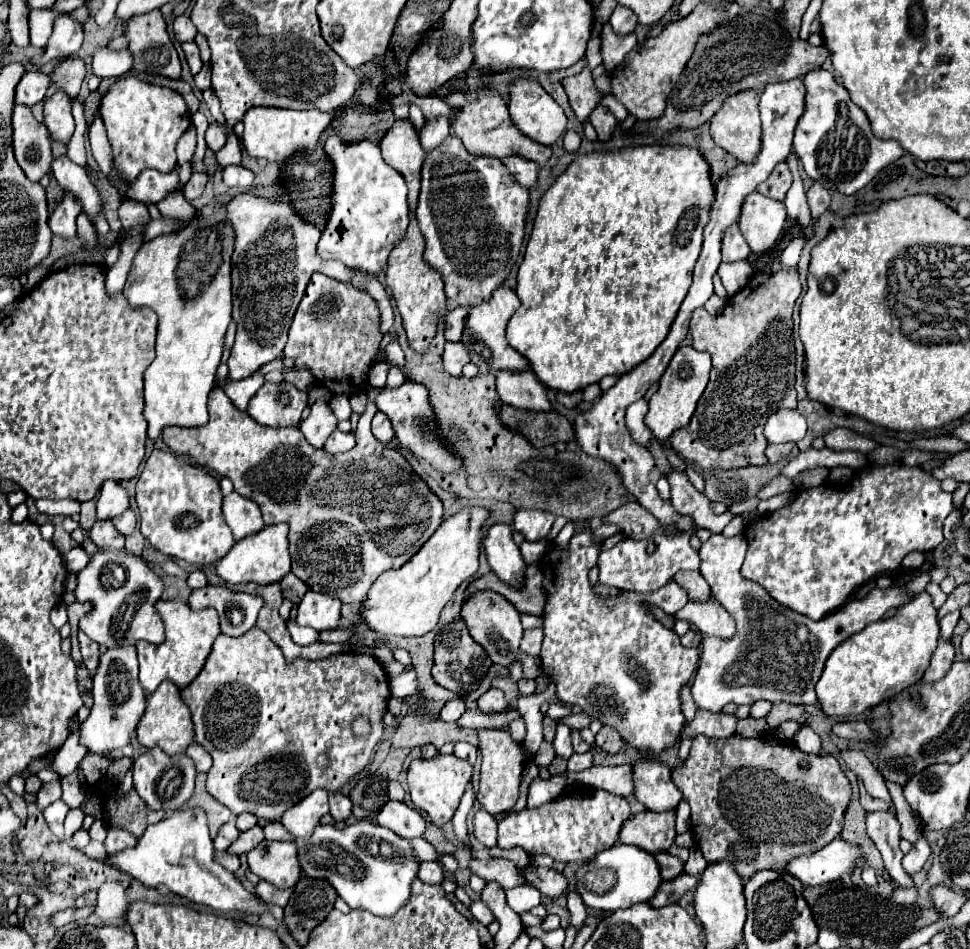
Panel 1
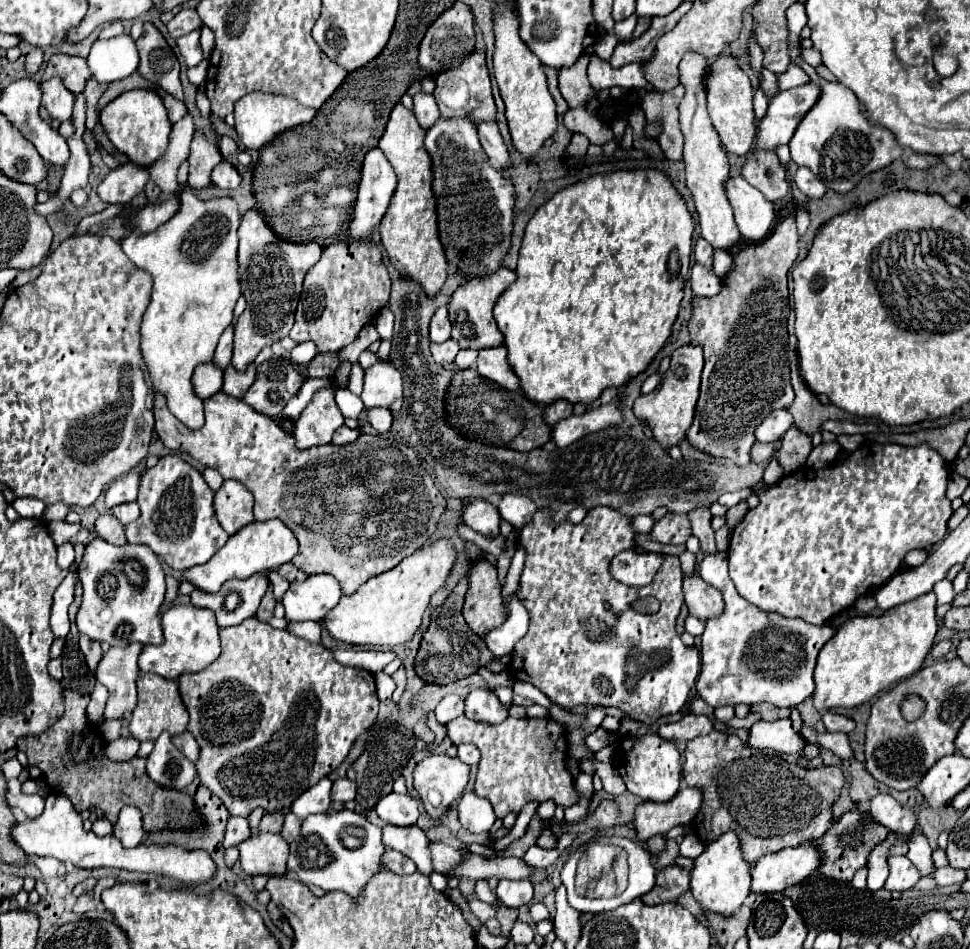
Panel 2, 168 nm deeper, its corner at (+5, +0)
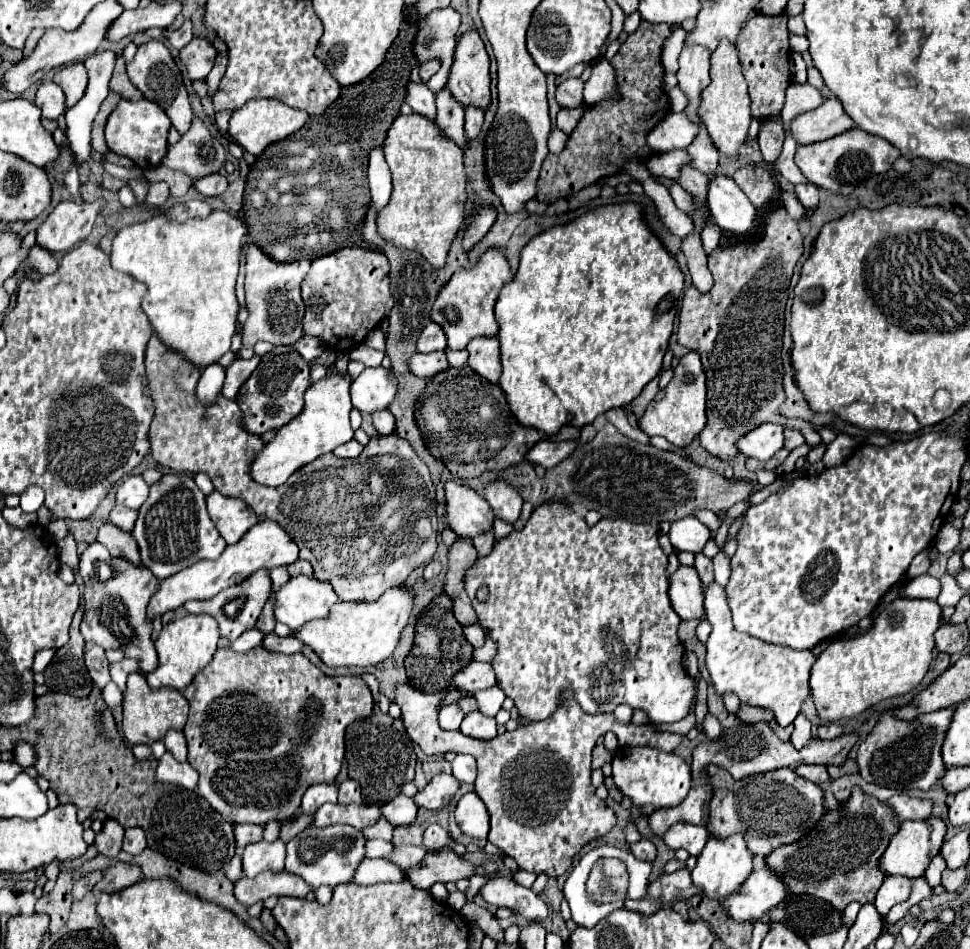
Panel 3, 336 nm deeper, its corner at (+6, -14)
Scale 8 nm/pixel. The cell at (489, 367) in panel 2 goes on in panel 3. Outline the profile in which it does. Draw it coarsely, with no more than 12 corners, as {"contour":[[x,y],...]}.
{"contour":[[477,336],[467,346],[469,366],[499,382],[499,340]]}

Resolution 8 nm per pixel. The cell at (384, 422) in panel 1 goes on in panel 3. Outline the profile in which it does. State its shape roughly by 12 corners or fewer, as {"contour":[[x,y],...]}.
{"contour":[[389,410],[373,414],[379,434],[395,432],[395,418]]}

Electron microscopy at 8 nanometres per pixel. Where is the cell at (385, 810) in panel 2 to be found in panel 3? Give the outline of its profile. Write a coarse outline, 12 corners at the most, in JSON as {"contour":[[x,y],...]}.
{"contour":[[399,794],[381,812],[393,826],[417,818],[413,798]]}

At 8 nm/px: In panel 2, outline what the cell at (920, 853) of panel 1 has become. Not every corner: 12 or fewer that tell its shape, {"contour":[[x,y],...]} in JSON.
{"contour":[[892,856],[886,890],[910,890],[920,880],[906,856]]}

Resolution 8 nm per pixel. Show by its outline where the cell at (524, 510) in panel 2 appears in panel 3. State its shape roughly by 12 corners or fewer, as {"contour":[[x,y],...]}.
{"contour":[[491,480],[483,496],[511,524],[519,520],[523,498],[513,484]]}

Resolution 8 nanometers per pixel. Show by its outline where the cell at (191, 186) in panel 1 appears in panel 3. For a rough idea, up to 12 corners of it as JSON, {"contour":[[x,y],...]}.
{"contour":[[199,116],[163,164],[199,178],[219,172],[225,150]]}

